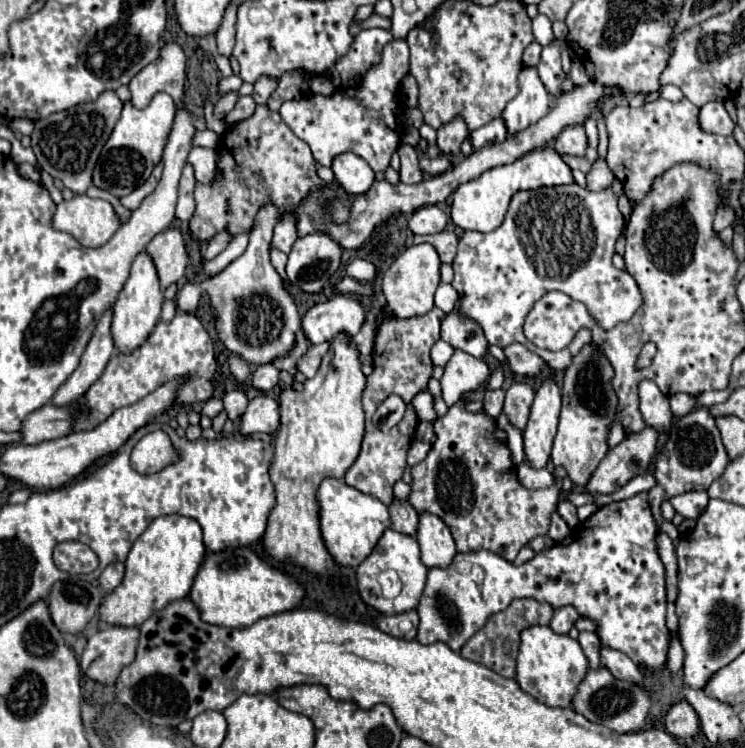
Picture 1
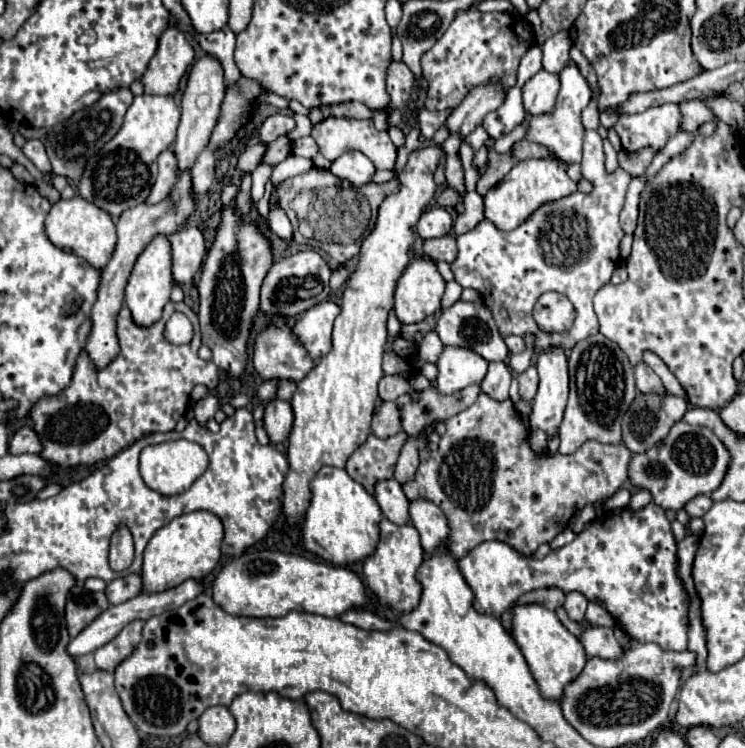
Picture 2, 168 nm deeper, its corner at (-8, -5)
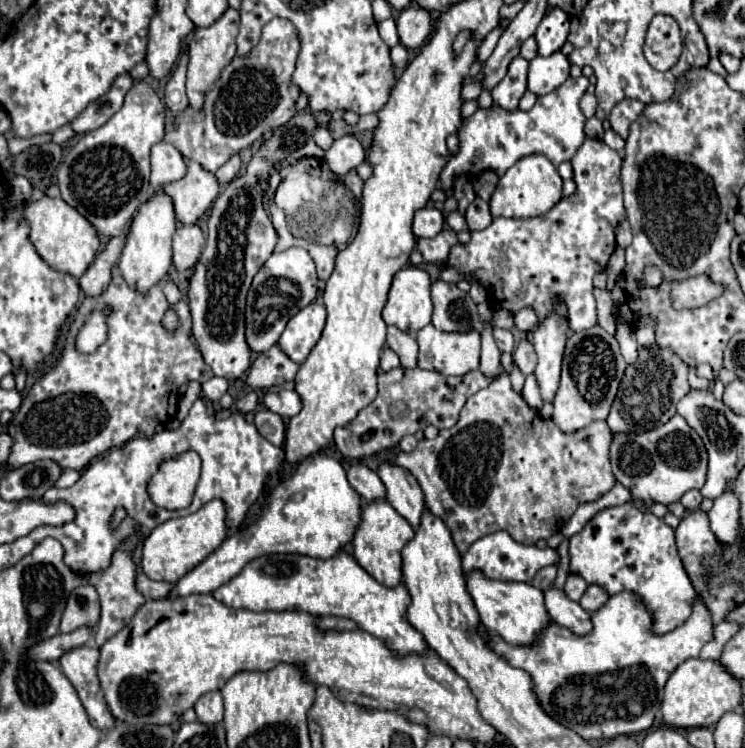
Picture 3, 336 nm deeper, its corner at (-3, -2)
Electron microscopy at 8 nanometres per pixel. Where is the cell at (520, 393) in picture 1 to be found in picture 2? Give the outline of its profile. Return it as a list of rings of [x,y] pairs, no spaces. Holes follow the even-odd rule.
[[[530,365],[524,373],[518,375],[518,383],[520,383],[520,389],[518,389],[520,399],[526,401],[526,403],[532,403],[536,391],[538,391],[538,373],[536,373],[536,369]]]

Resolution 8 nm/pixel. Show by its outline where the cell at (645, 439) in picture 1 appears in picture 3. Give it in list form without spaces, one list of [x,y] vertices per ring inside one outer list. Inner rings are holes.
[[[639,346],[639,358],[635,364],[625,368],[625,374],[619,384],[619,392],[607,416],[607,424],[611,432],[645,432],[655,428],[657,424],[665,424],[673,414],[677,402],[691,390],[689,382],[689,366],[669,348]]]

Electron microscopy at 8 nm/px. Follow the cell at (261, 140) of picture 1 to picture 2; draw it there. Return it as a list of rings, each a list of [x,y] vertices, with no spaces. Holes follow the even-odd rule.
[[[280,135],[278,139],[264,143],[266,145],[266,153],[262,157],[262,163],[276,167],[280,161],[284,161],[286,157],[292,155],[292,139],[288,135]]]

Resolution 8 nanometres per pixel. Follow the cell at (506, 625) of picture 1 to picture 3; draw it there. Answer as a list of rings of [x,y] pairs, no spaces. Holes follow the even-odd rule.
[[[551,564],[551,566],[545,566],[537,572],[537,576],[533,578],[533,586],[539,588],[539,590],[547,590],[549,586],[553,586],[553,580],[555,580],[555,574],[557,574],[557,566]]]

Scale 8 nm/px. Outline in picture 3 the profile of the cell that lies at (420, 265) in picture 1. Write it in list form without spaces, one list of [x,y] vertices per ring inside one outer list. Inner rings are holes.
[[[417,266],[399,270],[393,278],[389,300],[383,308],[385,324],[393,324],[399,330],[417,332],[431,322],[431,278]]]

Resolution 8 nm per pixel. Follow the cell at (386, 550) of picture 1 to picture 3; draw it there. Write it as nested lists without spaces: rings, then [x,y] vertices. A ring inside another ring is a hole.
[[[387,500],[365,502],[361,508],[361,522],[353,536],[353,554],[377,582],[397,586],[397,582],[401,582],[401,548],[409,538],[413,538],[411,524]]]

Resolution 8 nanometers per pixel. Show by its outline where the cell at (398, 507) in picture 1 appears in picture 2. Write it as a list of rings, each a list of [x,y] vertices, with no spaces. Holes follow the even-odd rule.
[[[386,479],[386,481],[378,483],[374,497],[386,519],[390,519],[396,525],[410,523],[410,501],[406,499],[402,485],[398,481]]]

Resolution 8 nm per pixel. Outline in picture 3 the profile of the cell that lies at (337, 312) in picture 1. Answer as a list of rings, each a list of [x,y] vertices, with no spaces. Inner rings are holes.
[[[311,302],[303,310],[299,310],[285,326],[281,338],[279,338],[279,348],[297,364],[301,364],[307,356],[309,350],[317,344],[321,338],[325,326],[325,306],[319,302]]]

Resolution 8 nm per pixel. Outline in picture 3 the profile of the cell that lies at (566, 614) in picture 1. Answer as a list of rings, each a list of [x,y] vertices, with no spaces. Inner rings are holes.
[[[569,574],[563,590],[565,590],[565,594],[567,594],[571,600],[579,602],[579,598],[581,598],[583,592],[585,592],[585,588],[587,588],[587,582],[585,582],[579,574]]]

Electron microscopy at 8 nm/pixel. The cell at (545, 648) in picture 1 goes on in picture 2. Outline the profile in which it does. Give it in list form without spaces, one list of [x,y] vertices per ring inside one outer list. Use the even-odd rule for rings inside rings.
[[[516,605],[512,607],[512,611],[514,611],[512,637],[518,643],[530,667],[530,673],[540,689],[540,695],[544,699],[562,703],[566,685],[570,685],[586,667],[588,655],[584,651],[584,645],[558,621],[556,613],[548,611],[544,605]]]

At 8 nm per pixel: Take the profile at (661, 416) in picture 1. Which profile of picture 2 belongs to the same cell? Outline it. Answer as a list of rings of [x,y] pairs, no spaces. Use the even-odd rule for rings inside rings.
[[[638,363],[634,367],[634,373],[636,373],[636,387],[638,387],[640,393],[644,393],[644,395],[652,395],[652,393],[666,395],[666,389],[664,389],[662,381],[658,379],[658,375],[648,365]]]

